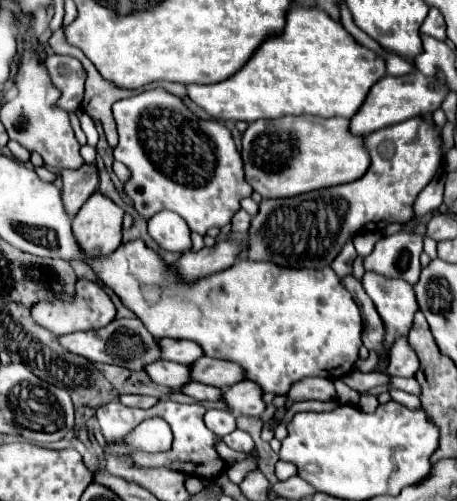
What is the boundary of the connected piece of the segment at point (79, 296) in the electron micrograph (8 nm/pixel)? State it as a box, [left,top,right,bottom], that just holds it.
[30,279,116,335]

